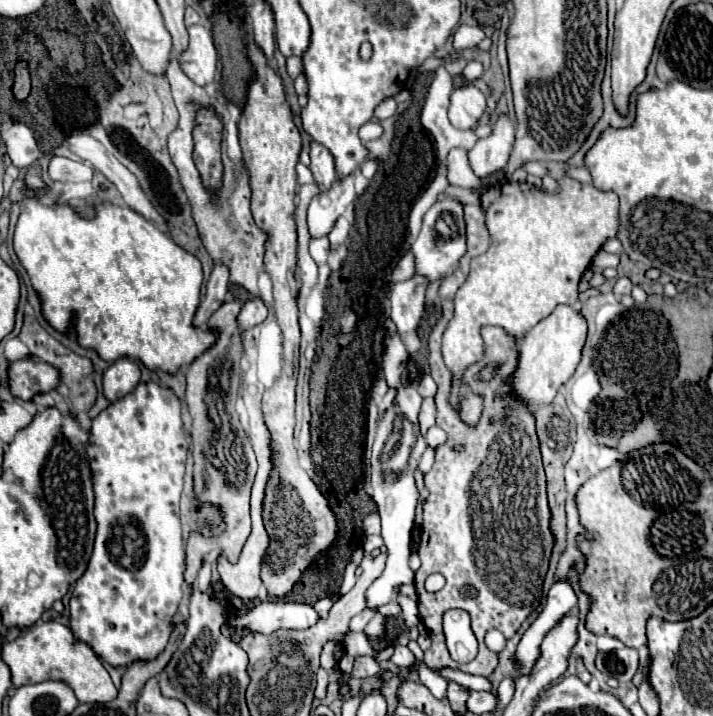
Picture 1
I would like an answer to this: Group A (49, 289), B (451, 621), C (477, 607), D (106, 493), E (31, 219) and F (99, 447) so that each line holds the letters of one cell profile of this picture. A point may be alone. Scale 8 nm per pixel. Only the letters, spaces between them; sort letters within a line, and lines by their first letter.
A E
B
C
D F

